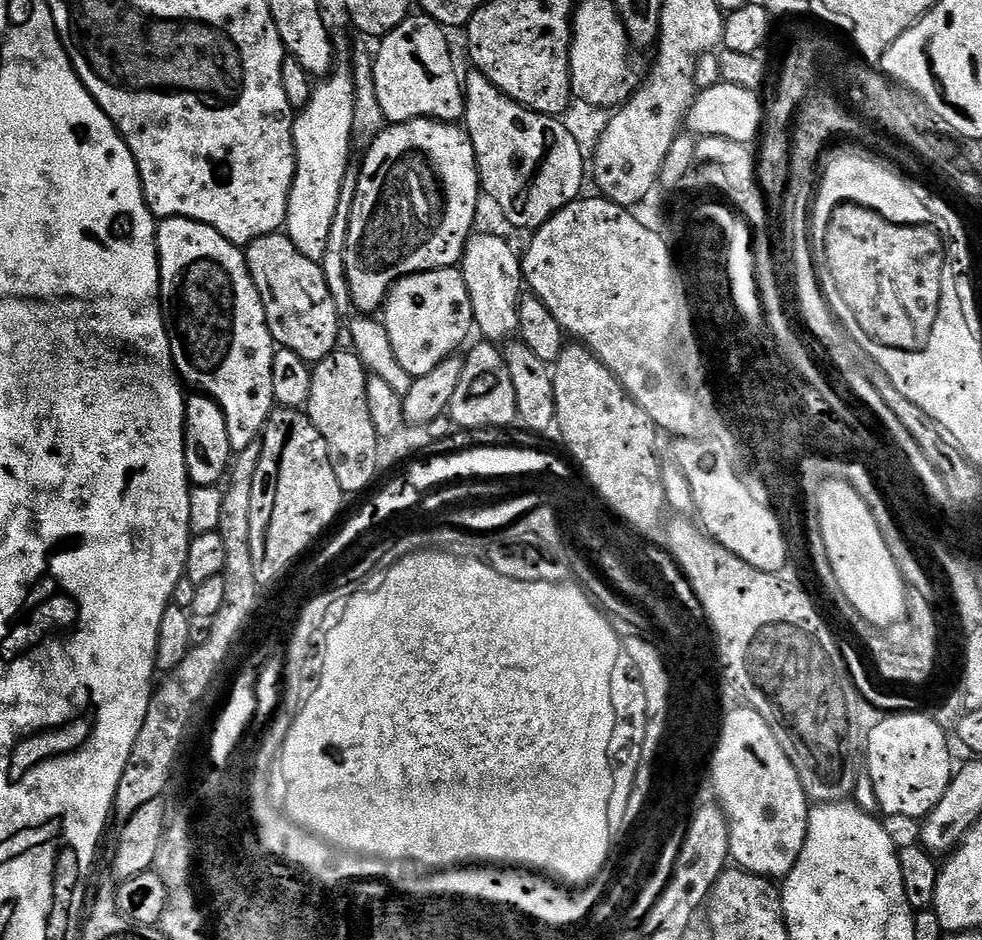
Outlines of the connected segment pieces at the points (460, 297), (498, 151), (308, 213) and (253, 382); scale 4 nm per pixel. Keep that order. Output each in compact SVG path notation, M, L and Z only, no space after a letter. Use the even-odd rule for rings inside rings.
M459 267L435 268L403 276L388 292L382 309L382 327L390 334L394 358L414 378L428 375L448 357L455 357L468 331L473 331L472 303Z
M475 70L469 73L462 80L462 124L476 151L482 192L498 201L513 229L538 229L558 210L581 199L585 191L586 160L563 119L529 112L498 90L486 74Z
M337 63L327 78L313 87L307 107L292 122L296 147L296 174L290 190L286 235L306 254L320 262L326 254L331 227L338 211L343 179L352 158L352 131L356 128L356 80L346 65Z
M181 216L159 221L156 249L160 255L160 298L166 313L168 338L172 342L172 362L185 385L193 384L197 393L210 397L220 407L226 418L230 446L233 453L238 454L263 437L277 407L274 358L278 345L272 337L260 291L248 269L247 255L241 245L222 238L214 226Z

